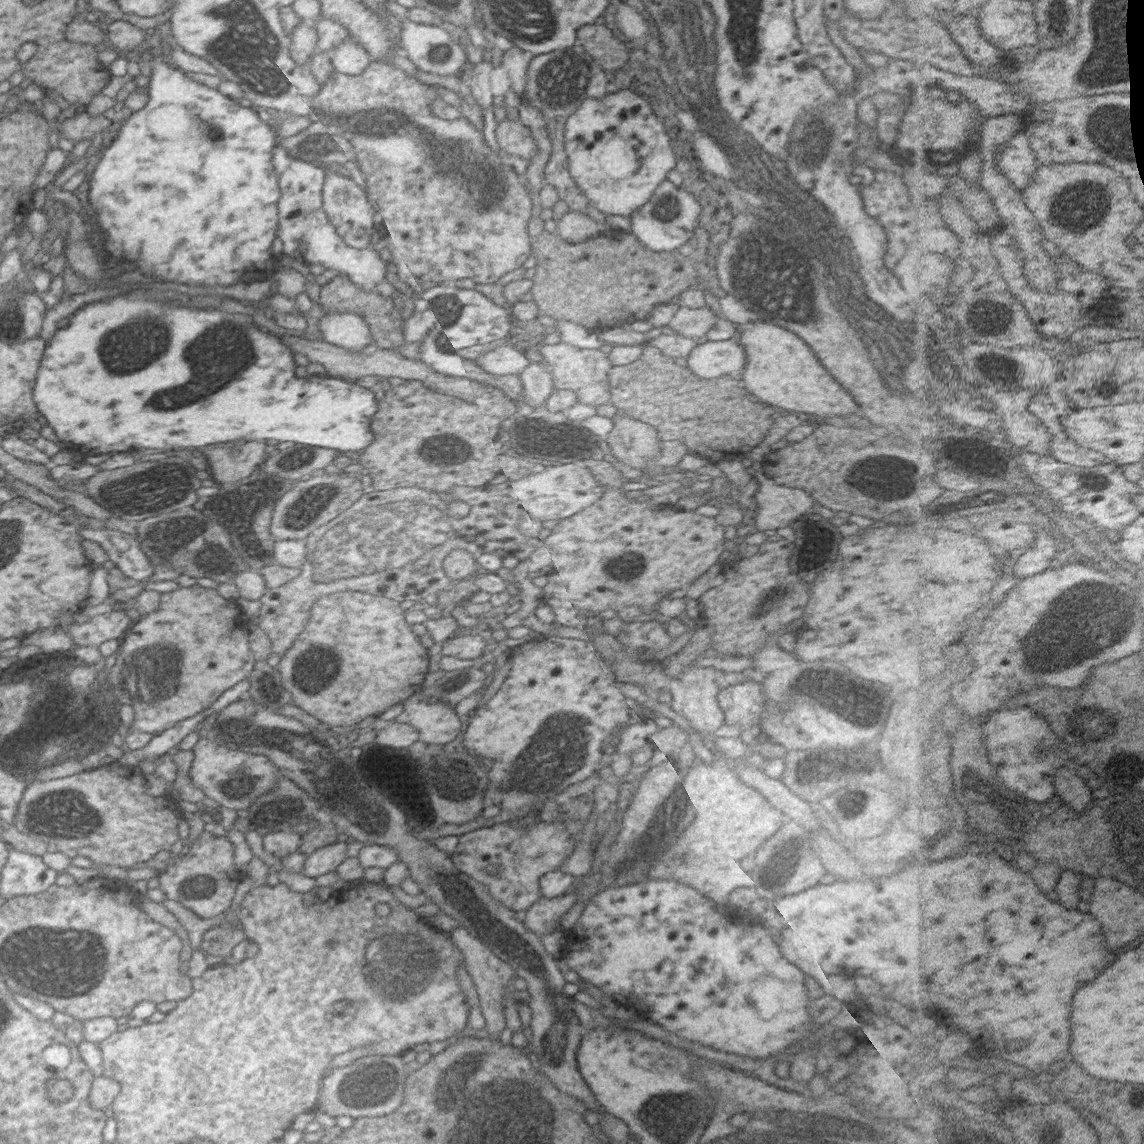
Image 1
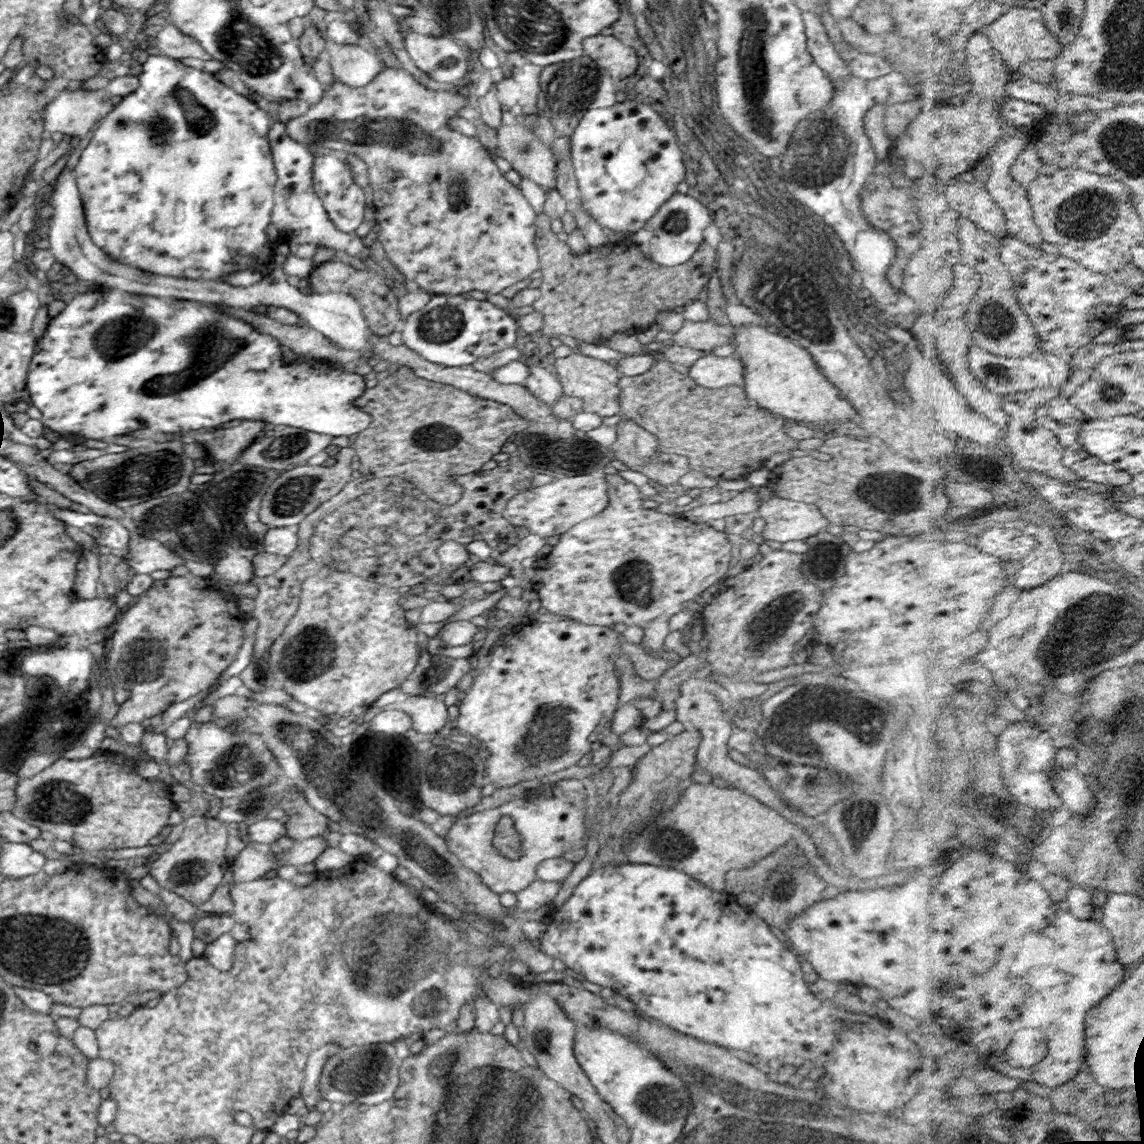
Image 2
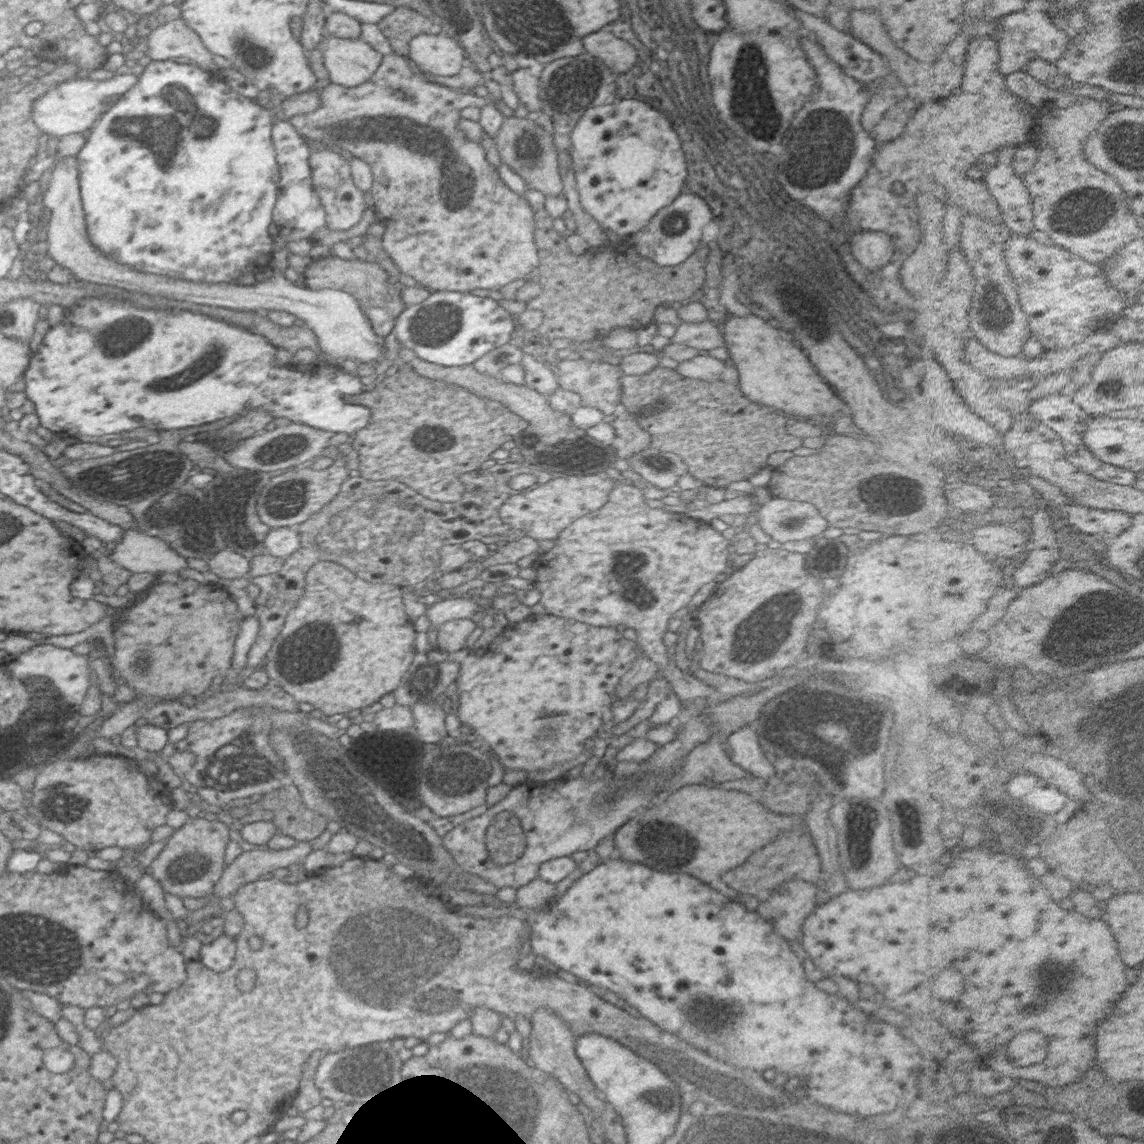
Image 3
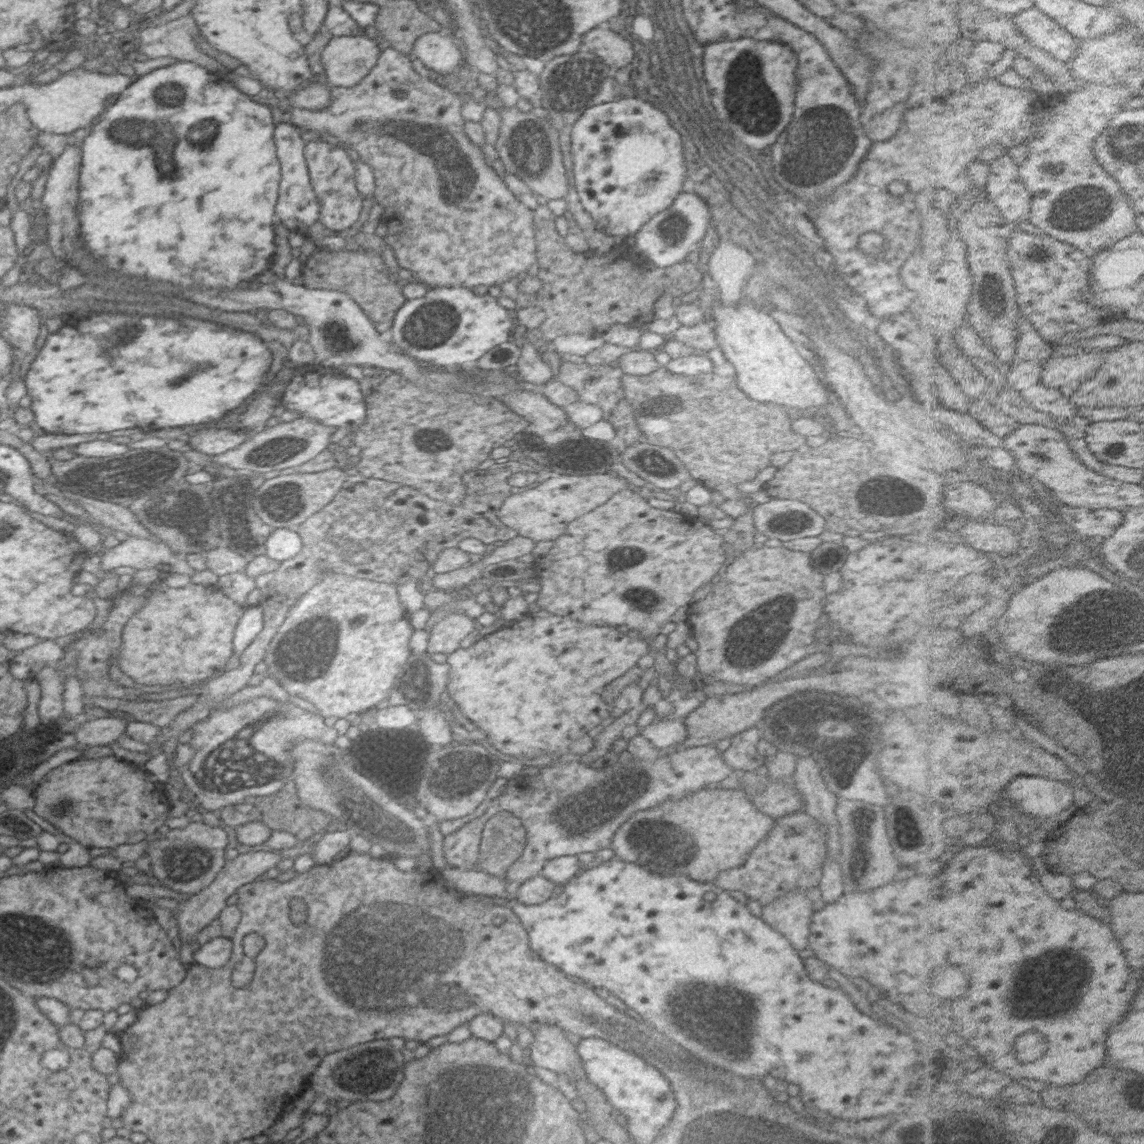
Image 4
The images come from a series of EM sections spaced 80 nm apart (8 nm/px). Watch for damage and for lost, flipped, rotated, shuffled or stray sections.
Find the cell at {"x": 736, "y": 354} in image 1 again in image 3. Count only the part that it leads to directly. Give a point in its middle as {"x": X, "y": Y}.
{"x": 706, "y": 368}

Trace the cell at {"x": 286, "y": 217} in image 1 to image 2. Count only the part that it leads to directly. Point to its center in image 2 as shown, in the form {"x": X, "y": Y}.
{"x": 301, "y": 218}

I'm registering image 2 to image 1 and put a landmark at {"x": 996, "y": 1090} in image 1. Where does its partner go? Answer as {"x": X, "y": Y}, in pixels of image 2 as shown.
{"x": 1004, "y": 1103}

